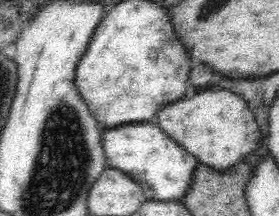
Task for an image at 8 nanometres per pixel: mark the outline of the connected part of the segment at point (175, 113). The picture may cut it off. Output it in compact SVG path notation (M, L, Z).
M203 91L193 99L183 99L167 105L157 113L159 127L173 137L183 149L193 153L211 169L227 169L241 162L261 145L261 130L243 97L231 91Z

